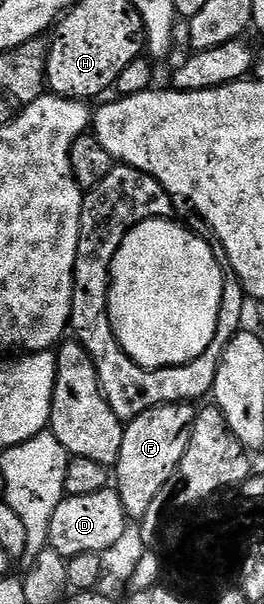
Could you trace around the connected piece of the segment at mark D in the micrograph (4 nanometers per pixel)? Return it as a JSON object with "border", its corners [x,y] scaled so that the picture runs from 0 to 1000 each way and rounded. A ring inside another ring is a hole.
{"border":[[[409,803],[383,816],[333,816],[326,823],[254,820],[208,841],[186,863],[186,906],[261,927],[307,916],[405,916],[466,892],[489,861],[473,849],[473,836],[458,829],[447,811]]]}

